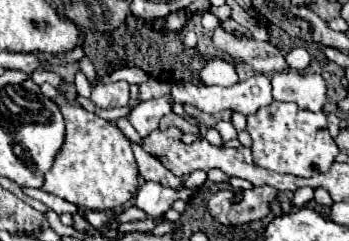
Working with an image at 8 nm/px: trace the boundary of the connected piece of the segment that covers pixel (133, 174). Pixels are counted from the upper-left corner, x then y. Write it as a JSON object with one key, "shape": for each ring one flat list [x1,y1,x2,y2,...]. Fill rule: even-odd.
{"shape":[[41,84,41,92,59,104,65,118,65,140,55,154,51,170,45,174,45,184,41,190,55,194,67,202,89,210,117,210,137,194,137,162,133,156,131,142,113,124,95,114,89,114,79,104,69,102,55,86]]}

